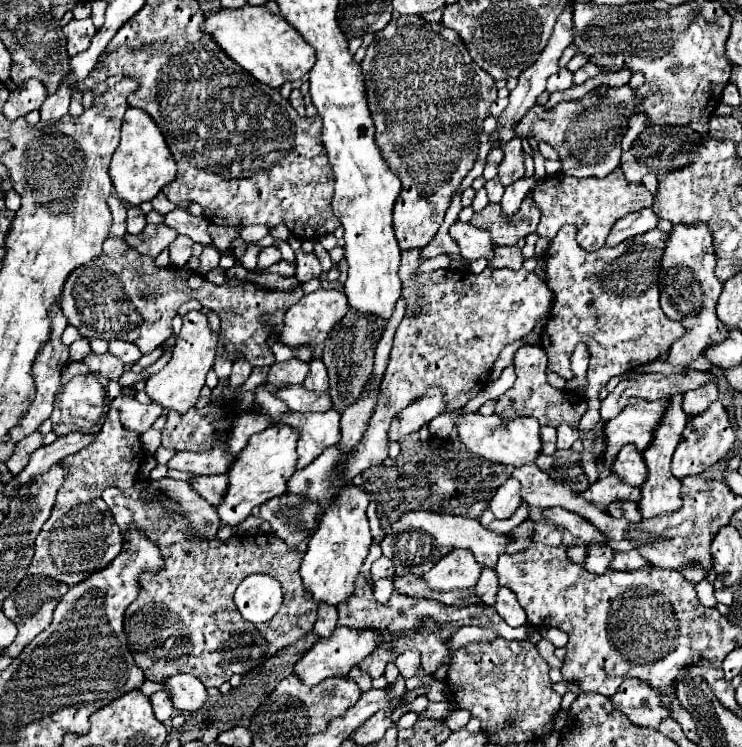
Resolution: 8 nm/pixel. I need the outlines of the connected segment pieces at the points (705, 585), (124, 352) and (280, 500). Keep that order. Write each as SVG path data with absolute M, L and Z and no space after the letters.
M702 580L696 584L696 592L698 592L698 600L702 606L708 606L708 608L716 608L716 598L714 598L714 586L708 582L708 580Z
M112 340L108 344L108 352L116 358L120 358L124 364L134 364L140 360L140 350L132 342L122 342L122 340Z
M276 496L260 506L260 518L268 520L272 534L286 540L286 544L298 546L300 542L316 530L316 516L320 508L310 500L300 500L298 496Z

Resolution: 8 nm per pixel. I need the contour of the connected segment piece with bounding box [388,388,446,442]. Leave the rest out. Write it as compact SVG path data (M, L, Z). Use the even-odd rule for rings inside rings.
M432 388L422 400L418 400L416 404L410 404L408 408L404 408L402 412L396 414L396 418L392 420L388 438L398 442L402 436L420 430L422 424L428 424L434 416L438 416L442 412L446 412L442 394L438 392L438 388Z

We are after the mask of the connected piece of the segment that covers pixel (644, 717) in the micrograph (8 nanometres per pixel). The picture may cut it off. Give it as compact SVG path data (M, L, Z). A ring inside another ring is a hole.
M624 680L618 692L612 696L614 708L622 710L628 720L642 728L658 728L662 720L672 716L672 708L666 706L664 696L642 680Z

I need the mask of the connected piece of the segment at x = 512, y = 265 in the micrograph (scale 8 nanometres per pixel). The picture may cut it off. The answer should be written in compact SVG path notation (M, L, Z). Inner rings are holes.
M516 246L510 248L494 248L494 256L490 258L488 266L490 268L510 268L510 270L520 270L522 268L522 252Z

